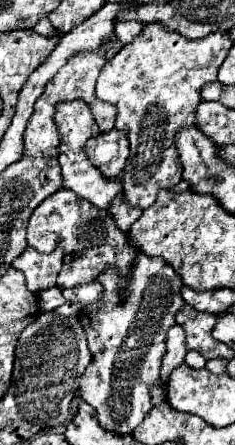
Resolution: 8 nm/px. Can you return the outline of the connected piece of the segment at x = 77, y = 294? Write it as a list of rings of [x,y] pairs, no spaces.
[[[91,281],[91,283],[85,283],[85,285],[77,285],[77,287],[71,287],[71,289],[63,289],[63,297],[67,301],[75,301],[75,303],[81,303],[81,305],[89,305],[89,303],[95,303],[97,299],[101,299],[101,283],[97,281]]]

